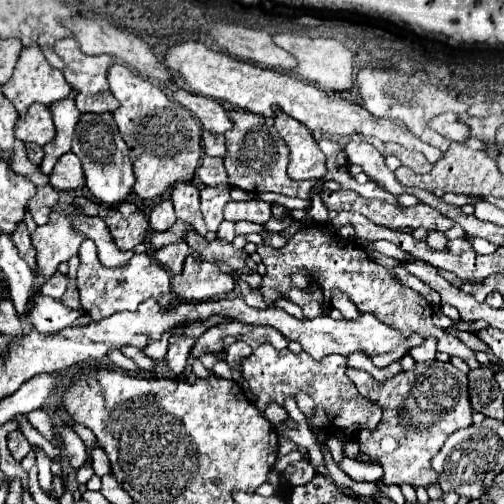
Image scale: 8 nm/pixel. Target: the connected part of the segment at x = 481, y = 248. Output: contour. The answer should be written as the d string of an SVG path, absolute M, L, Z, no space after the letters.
M472 238L472 246L474 246L474 250L478 254L490 254L490 252L496 252L498 250L496 244L492 244L492 242L484 240L484 238Z

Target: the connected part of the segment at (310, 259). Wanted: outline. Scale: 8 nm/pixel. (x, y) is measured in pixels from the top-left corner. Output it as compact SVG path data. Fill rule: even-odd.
M310 224L310 226L300 226L298 232L280 250L276 250L268 244L258 244L258 254L262 258L262 264L266 266L266 274L262 276L258 290L262 292L268 306L274 306L274 302L278 298L286 298L302 308L304 318L312 320L316 316L330 314L332 290L338 288L354 302L354 306L358 308L360 314L370 312L370 314L378 316L378 320L394 326L394 330L400 330L406 338L412 332L416 332L424 338L434 336L438 340L438 348L436 348L438 352L458 356L470 368L480 366L474 358L474 352L468 346L464 346L456 336L446 334L444 330L440 330L432 324L432 306L428 306L426 300L412 288L398 284L384 266L370 260L366 250L360 244L356 244L356 240L344 240L338 234L324 232L316 224ZM302 268L304 268L304 274L308 276L306 288L298 288L292 282L292 274L302 272Z

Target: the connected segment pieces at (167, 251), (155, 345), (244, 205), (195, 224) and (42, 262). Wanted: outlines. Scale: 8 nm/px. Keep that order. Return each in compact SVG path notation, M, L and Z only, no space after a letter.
M178 240L174 244L168 244L168 246L162 246L160 250L156 250L154 258L158 260L158 264L168 268L172 274L178 274L178 272L182 272L182 264L188 254L194 254L194 250L184 240Z
M166 332L160 342L150 342L150 344L144 348L144 354L150 356L150 358L164 358L164 356L166 356L166 350L168 350L168 338L170 338L170 336L172 336L172 332Z
M230 200L224 208L224 220L230 220L230 222L248 220L254 224L266 224L270 218L272 218L270 204L262 200L248 200L248 202Z
M192 182L176 184L172 190L172 202L176 210L176 218L190 224L200 236L206 236L206 224L200 212L200 194Z
M52 212L50 222L38 226L30 238L36 250L36 280L48 280L58 270L58 264L70 260L86 240L74 232L70 216L56 212Z

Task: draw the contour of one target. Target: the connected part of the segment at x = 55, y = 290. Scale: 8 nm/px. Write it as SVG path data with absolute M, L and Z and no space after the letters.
M54 274L44 286L42 286L42 292L44 296L50 296L50 298L62 298L62 294L66 292L66 284L68 284L68 278L66 276L60 276L60 274Z

